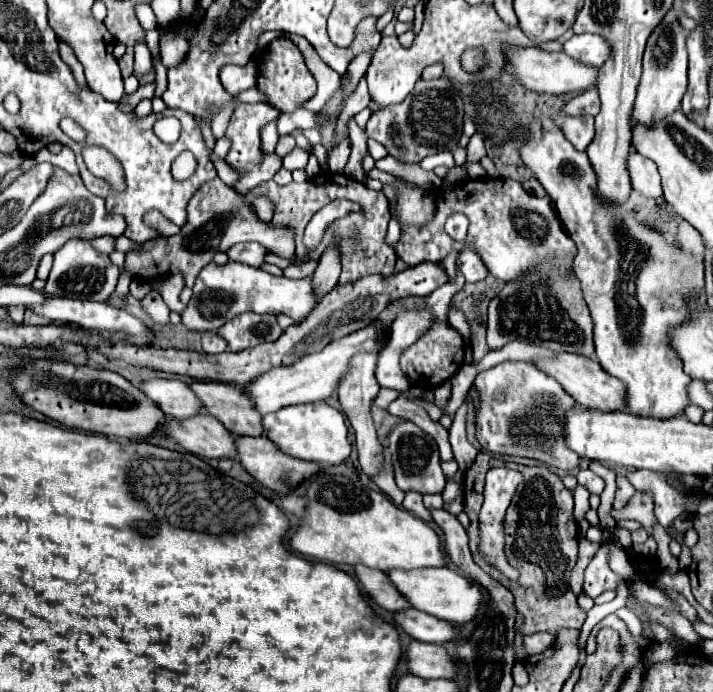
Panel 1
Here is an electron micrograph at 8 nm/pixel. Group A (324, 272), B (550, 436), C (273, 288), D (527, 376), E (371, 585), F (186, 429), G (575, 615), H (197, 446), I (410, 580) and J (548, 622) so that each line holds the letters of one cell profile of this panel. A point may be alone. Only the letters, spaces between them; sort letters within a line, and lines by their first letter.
A
B D
C
E
F H
G J
I

